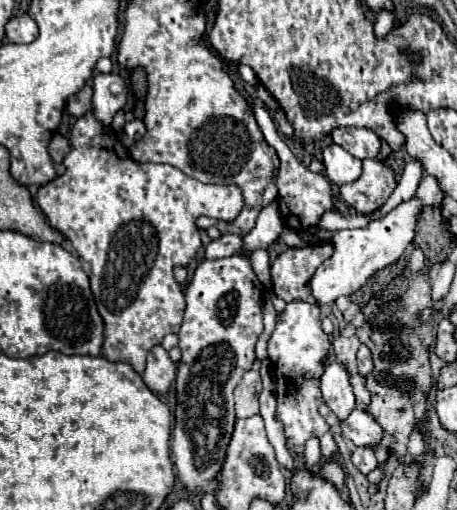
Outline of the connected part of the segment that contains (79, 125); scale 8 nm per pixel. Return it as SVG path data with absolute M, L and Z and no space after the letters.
M86 113L74 123L70 145L72 151L64 159L66 173L42 185L36 193L36 203L50 227L58 229L72 243L82 265L88 265L92 295L104 319L102 357L130 363L142 373L150 347L162 343L164 335L178 333L178 323L182 323L186 301L182 299L182 287L174 279L174 267L188 265L200 249L196 219L200 215L222 221L236 219L242 209L242 191L234 185L204 185L172 165L136 163L118 137L102 127L92 113Z

